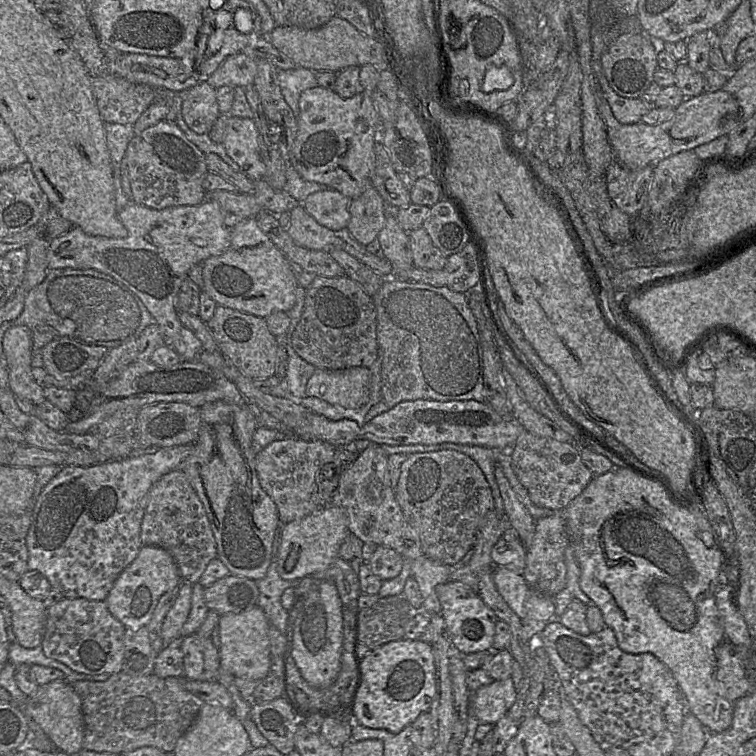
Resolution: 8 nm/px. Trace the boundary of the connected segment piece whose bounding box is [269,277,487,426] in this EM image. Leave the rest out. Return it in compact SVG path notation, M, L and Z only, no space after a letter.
M386 277L372 300L376 308L378 355L369 367L370 394L365 404L348 409L308 395L306 384L317 368L295 352L291 336L286 334L276 337L287 350L286 375L281 381L271 379L269 393L290 399L330 420L347 418L356 421L359 426L365 424L367 412L382 397L390 404L390 408L402 401L417 399L487 402L480 336L465 293L452 291L445 286L435 287Z

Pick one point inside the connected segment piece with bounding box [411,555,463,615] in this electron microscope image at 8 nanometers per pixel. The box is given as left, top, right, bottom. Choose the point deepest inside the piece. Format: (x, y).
(428, 573)

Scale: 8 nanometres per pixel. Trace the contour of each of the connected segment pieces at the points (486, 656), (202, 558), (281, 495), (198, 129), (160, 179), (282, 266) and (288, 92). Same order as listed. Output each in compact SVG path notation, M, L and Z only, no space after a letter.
M509 649L490 652L475 652L463 655L466 674L482 668L494 680L511 677L514 658Z
M181 468L174 469L156 481L149 493L141 524L141 543L167 550L176 562L182 582L199 582L207 565L217 558L217 544L207 513Z
M286 435L256 453L260 485L276 504L281 524L290 523L323 508L316 504L315 479L320 468L332 460L335 450L334 445L323 440L304 440Z
M206 81L186 89L181 114L191 130L197 134L208 133L221 114L216 89Z
M164 119L135 135L125 155L133 202L160 210L171 206L195 206L207 199L203 188L208 173L205 153L186 137L176 122Z
M249 218L230 229L230 246L217 256L203 263L203 291L218 305L226 306L246 314L267 318L276 311L289 312L296 301L298 279L296 268L260 229L257 218Z
M303 67L278 71L278 84L285 101L292 109L295 117L299 113L299 98L301 93L306 89L318 85L315 72L317 71Z

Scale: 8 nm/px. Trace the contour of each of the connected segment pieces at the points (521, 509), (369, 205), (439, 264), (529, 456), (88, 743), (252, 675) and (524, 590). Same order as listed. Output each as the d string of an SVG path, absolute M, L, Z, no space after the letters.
M499 464L495 467L495 477L503 499L508 525L518 531L527 548L534 537L536 520L517 497Z
M369 184L363 193L350 202L350 221L347 226L352 237L367 246L375 240L385 223L384 200Z
M423 227L408 233L413 266L428 270L440 270L445 266L447 256L433 244Z
M527 430L512 445L512 467L532 502L554 511L563 511L594 477L574 444L537 436Z
M117 673L110 675L105 681L80 680L71 685L81 699L84 715L83 749L95 752L119 755L142 747L156 747L165 753L172 753L178 740L190 728L205 704L184 688L182 677L160 678L154 673L146 676Z
M254 606L240 613L228 613L219 621L220 668L237 678L259 680L270 669L270 622L262 608Z
M499 566L493 567L492 577L499 594L522 620L526 613L525 600L531 589L525 578Z

